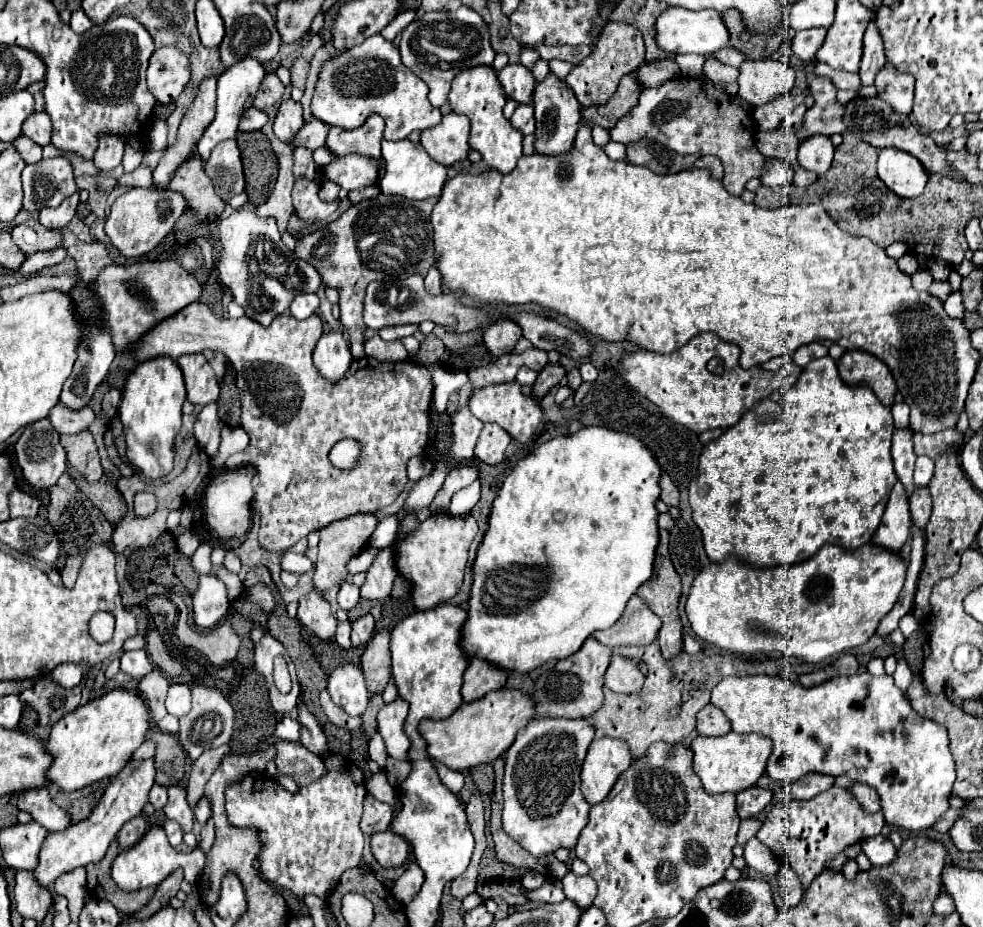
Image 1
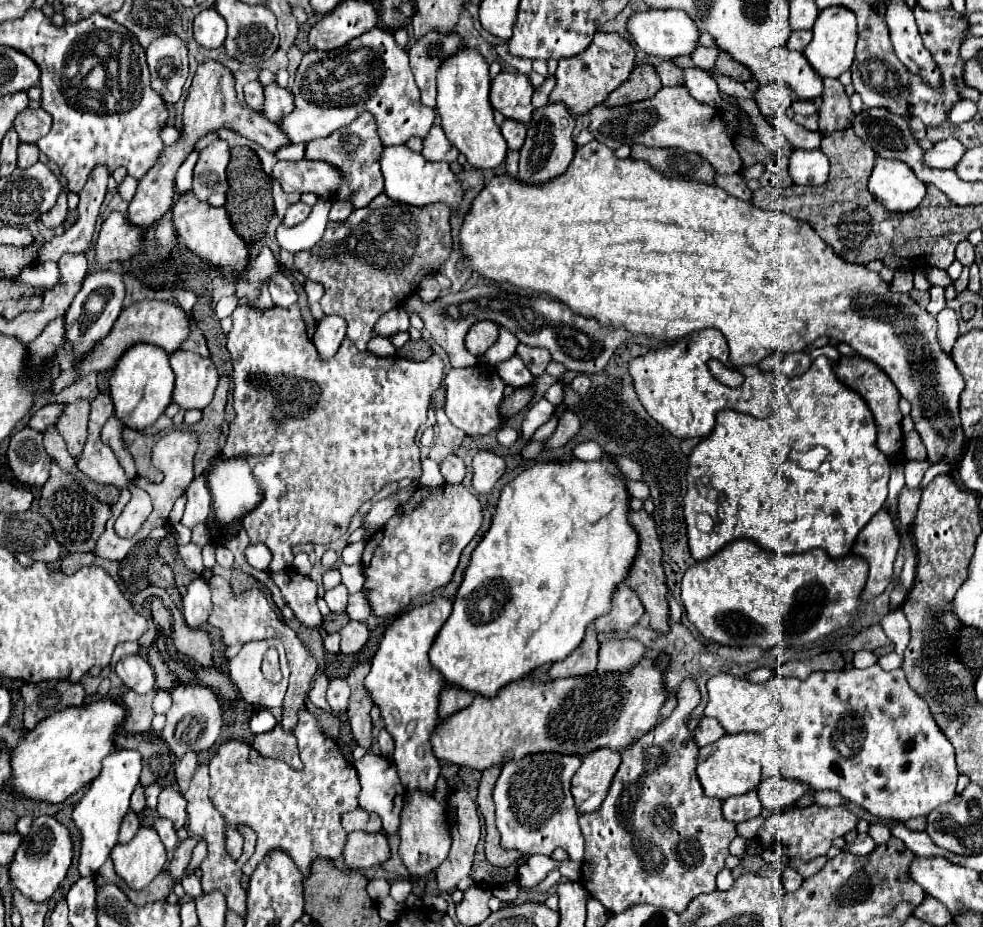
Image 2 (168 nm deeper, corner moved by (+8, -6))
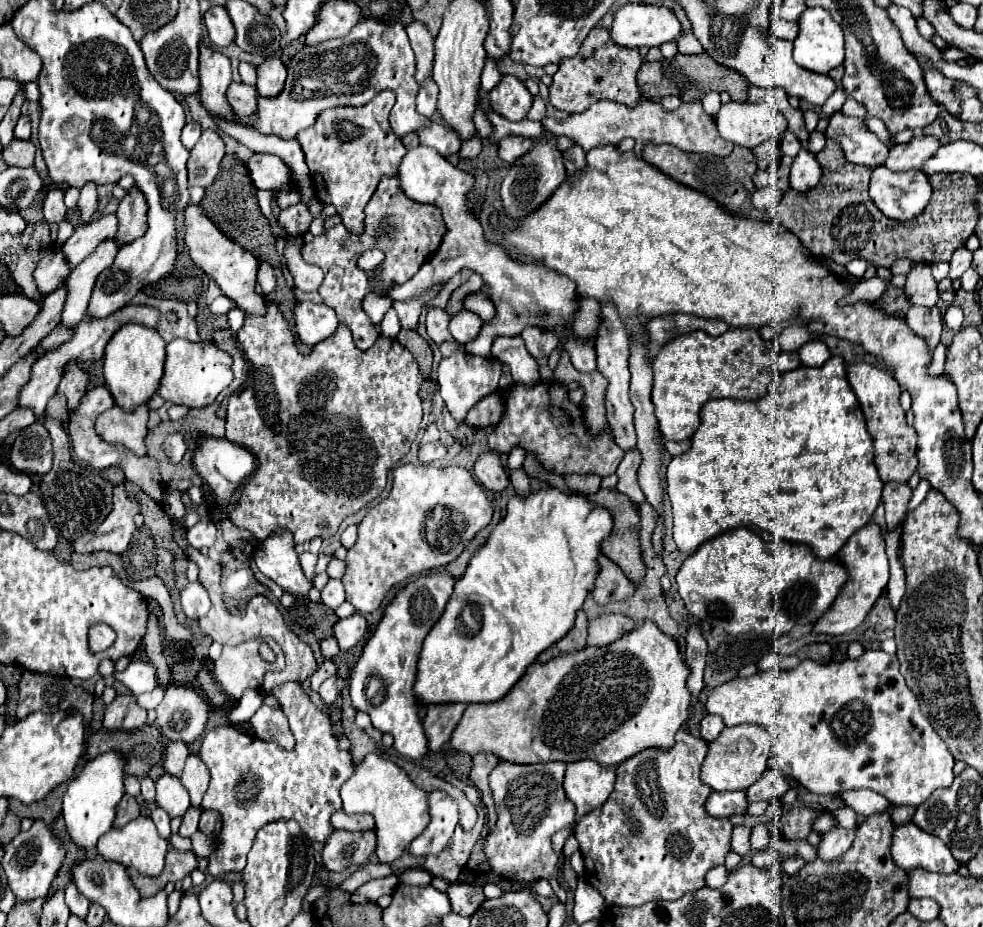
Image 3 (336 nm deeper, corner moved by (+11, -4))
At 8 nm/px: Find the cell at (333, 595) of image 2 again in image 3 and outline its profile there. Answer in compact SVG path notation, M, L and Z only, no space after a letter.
M328 580L328 584L322 588L322 602L328 608L336 610L344 600L346 598L344 598L344 586L342 586L342 582L340 580Z

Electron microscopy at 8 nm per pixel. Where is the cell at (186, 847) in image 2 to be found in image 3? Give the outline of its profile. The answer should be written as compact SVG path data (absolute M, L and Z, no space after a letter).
M190 808L184 818L182 818L182 826L180 826L180 836L192 836L198 830L198 818L200 818L202 808Z

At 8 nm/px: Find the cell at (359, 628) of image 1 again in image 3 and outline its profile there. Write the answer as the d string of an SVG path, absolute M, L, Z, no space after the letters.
M352 614L350 618L338 620L336 628L334 628L334 636L340 644L340 650L346 652L346 650L354 648L356 644L360 644L366 634L366 628L368 628L368 624L366 624L364 616L360 616L360 614Z

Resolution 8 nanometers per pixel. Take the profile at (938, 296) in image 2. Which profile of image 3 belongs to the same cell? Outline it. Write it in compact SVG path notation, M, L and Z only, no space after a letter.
M912 306L906 314L906 324L916 336L924 338L930 352L934 352L934 348L940 342L940 332L942 332L942 318L940 318L938 308L936 306L934 308Z

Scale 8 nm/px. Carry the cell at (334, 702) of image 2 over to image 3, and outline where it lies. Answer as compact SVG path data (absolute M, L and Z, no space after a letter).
M328 678L322 686L320 686L320 690L318 690L318 694L322 696L322 700L326 702L326 704L332 704L334 700L336 700L336 696L340 694L340 686L338 686L338 678Z

